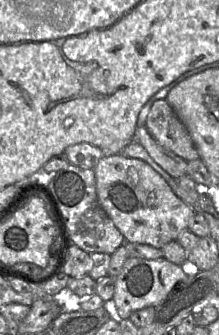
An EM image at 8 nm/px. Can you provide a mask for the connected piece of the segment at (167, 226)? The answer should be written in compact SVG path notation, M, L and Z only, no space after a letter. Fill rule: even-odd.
M121 154L104 155L93 168L99 204L124 236L126 242L161 249L188 230L195 212L172 191L149 164Z

